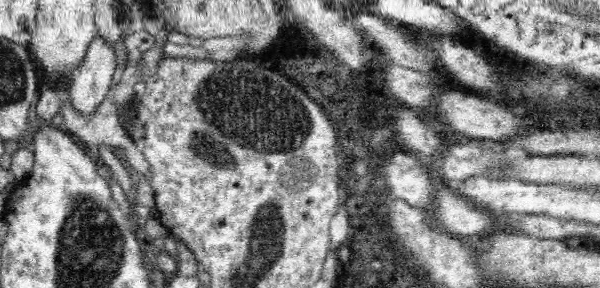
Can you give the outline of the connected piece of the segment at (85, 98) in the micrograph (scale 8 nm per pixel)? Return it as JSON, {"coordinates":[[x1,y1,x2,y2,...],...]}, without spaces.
{"coordinates":[[95,37,73,77,71,107,90,117,107,98,115,74,115,51,105,39]]}

